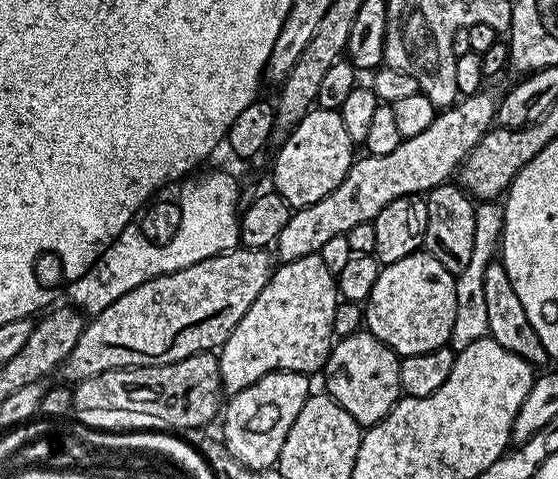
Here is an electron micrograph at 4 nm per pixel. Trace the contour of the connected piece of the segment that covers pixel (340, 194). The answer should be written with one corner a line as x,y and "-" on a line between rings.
490,87
463,97
458,103
436,112
433,123
421,135
405,137
389,155
363,155
356,160
336,189
325,199
291,214
285,231
277,242
278,260
286,263
318,253
329,239
346,235
357,223
374,222
375,217
393,199
412,195
425,195
433,187
450,182
477,143
493,128
497,121
501,97

